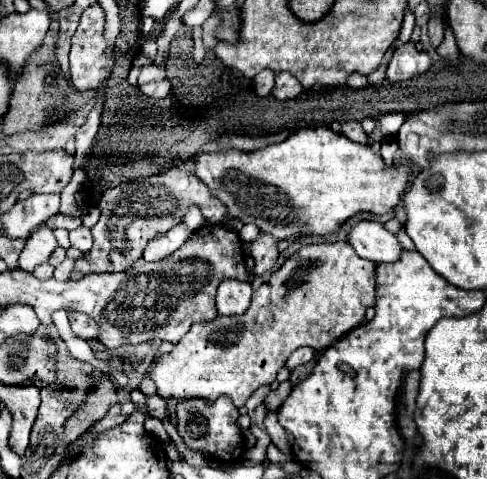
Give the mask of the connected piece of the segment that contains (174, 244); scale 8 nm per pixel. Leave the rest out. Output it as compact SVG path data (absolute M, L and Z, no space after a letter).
M178 224L176 228L170 228L170 232L166 236L158 236L156 240L152 240L148 244L148 248L144 250L144 260L146 262L164 260L172 252L176 252L180 248L180 244L184 244L186 238L190 238L190 232L192 230L186 224Z

